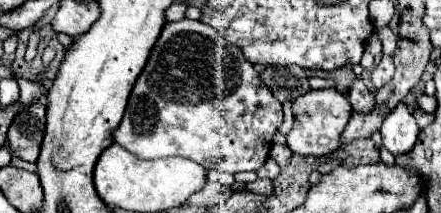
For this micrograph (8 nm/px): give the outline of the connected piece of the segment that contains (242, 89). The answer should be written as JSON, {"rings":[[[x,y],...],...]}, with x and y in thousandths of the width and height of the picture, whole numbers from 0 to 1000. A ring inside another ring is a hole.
{"rings":[[[410,89],[401,108],[374,108],[370,136],[365,136],[365,164],[333,277],[333,305],[324,315],[320,352],[311,362],[306,380],[306,408],[293,446],[293,484],[288,484],[288,512],[283,512],[283,540],[279,540],[279,568],[274,587],[265,596],[261,615],[261,662],[270,681],[279,681],[288,709],[302,709],[311,737],[320,746],[361,746],[361,737],[392,737],[392,728],[406,728],[406,737],[424,737],[424,746],[438,746],[447,756],[451,775],[460,775],[465,793],[497,793],[506,812],[542,812],[542,803],[583,803],[596,756],[605,746],[605,718],[615,700],[615,653],[619,653],[619,624],[633,606],[633,587],[642,577],[642,512],[637,512],[637,484],[619,455],[619,437],[592,390],[592,362],[587,362],[587,333],[574,315],[574,296],[565,296],[551,249],[515,202],[492,146],[483,146],[474,117],[465,117],[460,99],[433,99],[433,89]]]}

